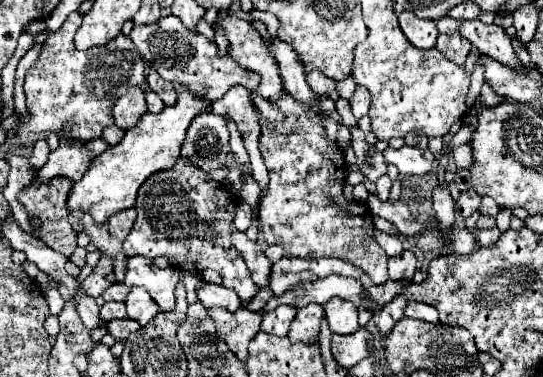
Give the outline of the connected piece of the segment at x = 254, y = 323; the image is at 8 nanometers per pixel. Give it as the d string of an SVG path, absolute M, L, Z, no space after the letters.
M241 307L237 311L227 309L207 309L207 315L215 321L217 335L227 343L227 347L241 359L247 359L247 345L259 333L263 315Z

